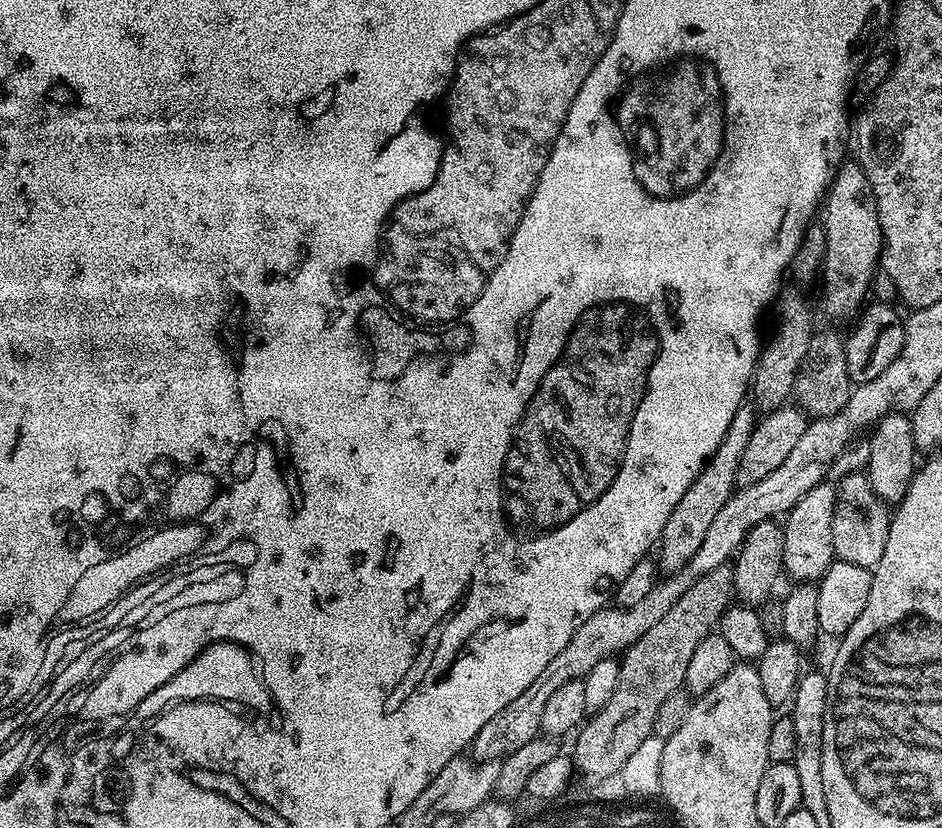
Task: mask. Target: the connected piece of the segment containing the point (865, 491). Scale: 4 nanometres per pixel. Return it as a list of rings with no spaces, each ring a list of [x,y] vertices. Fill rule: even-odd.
[[[863,471],[852,472],[849,476],[842,477],[840,484],[835,485],[835,489],[836,505],[832,523],[835,559],[869,570],[876,568],[878,562],[882,562],[882,554],[886,554],[890,519],[889,505],[880,500],[878,494],[874,494],[867,475]]]

